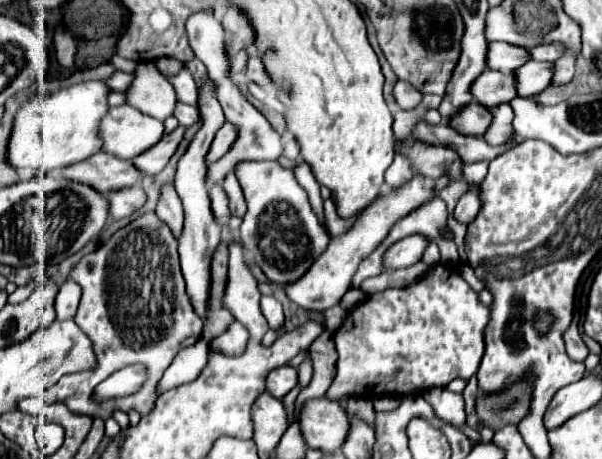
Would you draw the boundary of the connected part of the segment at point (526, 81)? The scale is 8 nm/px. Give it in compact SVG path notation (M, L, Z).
M529 61L515 69L515 89L519 97L531 97L549 87L551 81L551 67L553 63L539 63Z

